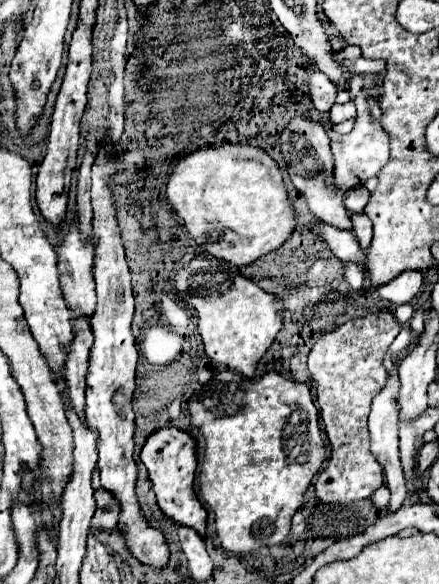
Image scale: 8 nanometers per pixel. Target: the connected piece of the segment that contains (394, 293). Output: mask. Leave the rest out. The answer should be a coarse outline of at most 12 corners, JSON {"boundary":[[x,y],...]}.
{"boundary":[[403,272],[381,290],[395,306],[411,302],[423,286],[421,272]]}

